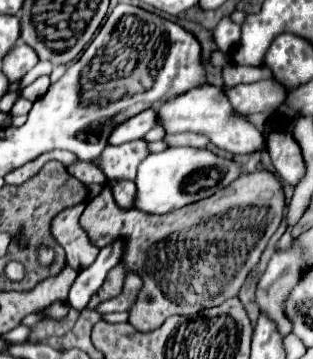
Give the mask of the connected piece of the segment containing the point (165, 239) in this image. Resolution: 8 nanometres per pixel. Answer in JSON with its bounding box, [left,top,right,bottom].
[80,171,284,333]

